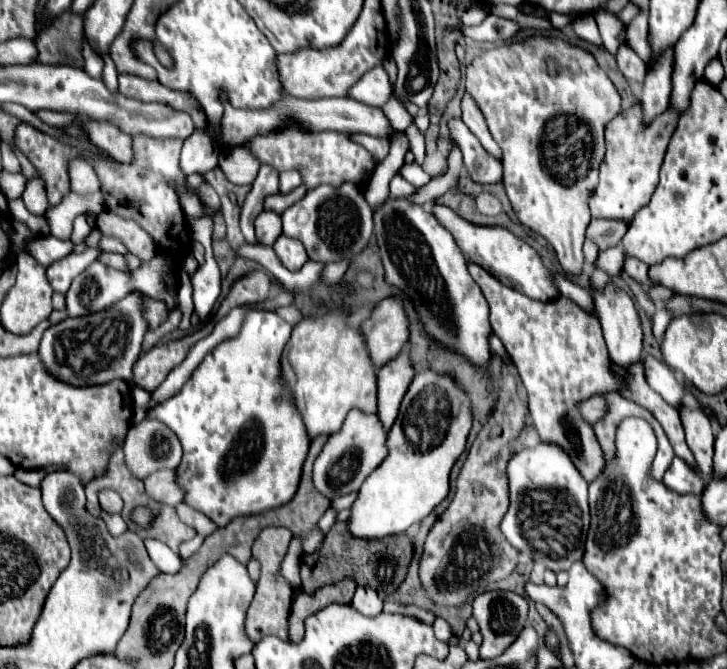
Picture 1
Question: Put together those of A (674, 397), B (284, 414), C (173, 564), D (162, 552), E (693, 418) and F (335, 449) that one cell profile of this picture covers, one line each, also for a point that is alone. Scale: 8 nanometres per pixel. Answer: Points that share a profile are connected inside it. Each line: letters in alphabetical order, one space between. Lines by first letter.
A
B
C D
E
F

